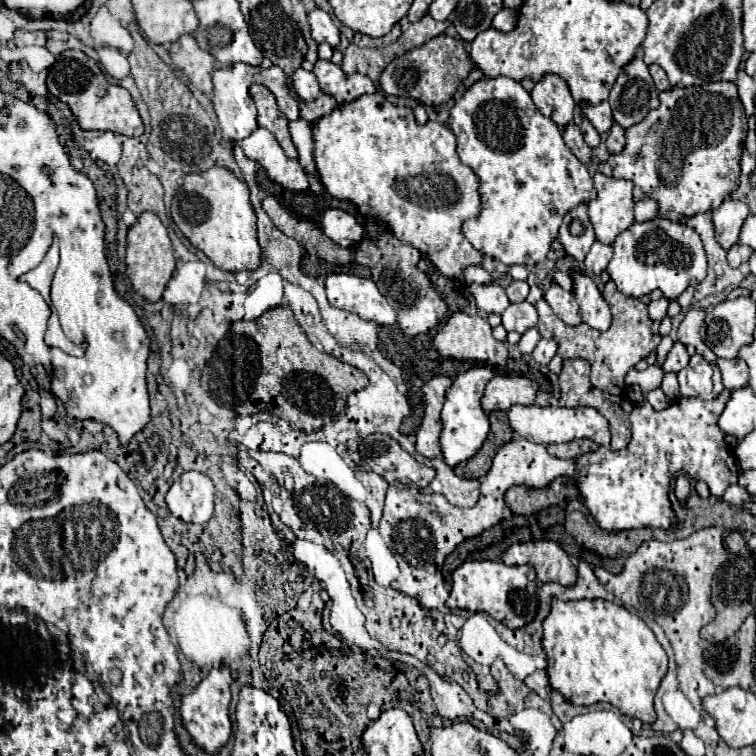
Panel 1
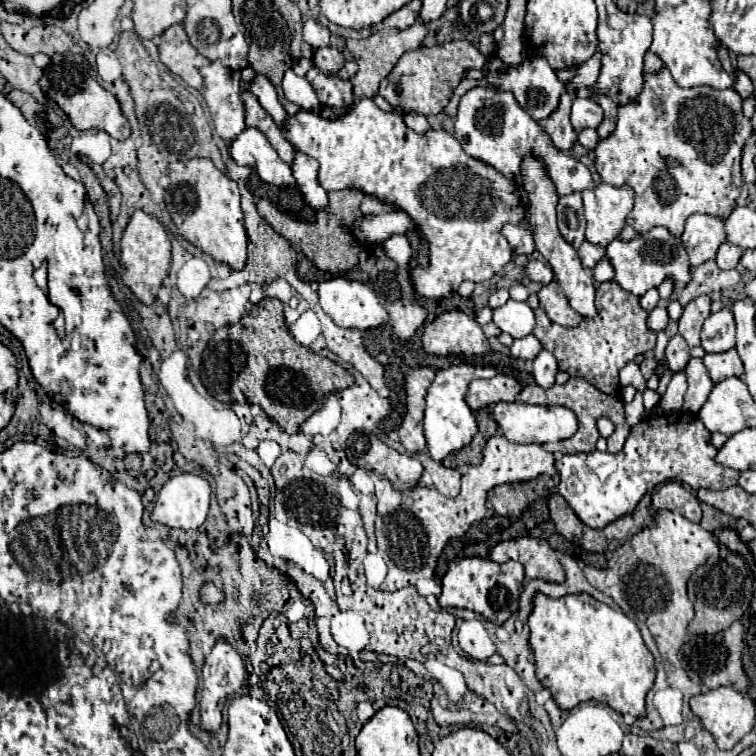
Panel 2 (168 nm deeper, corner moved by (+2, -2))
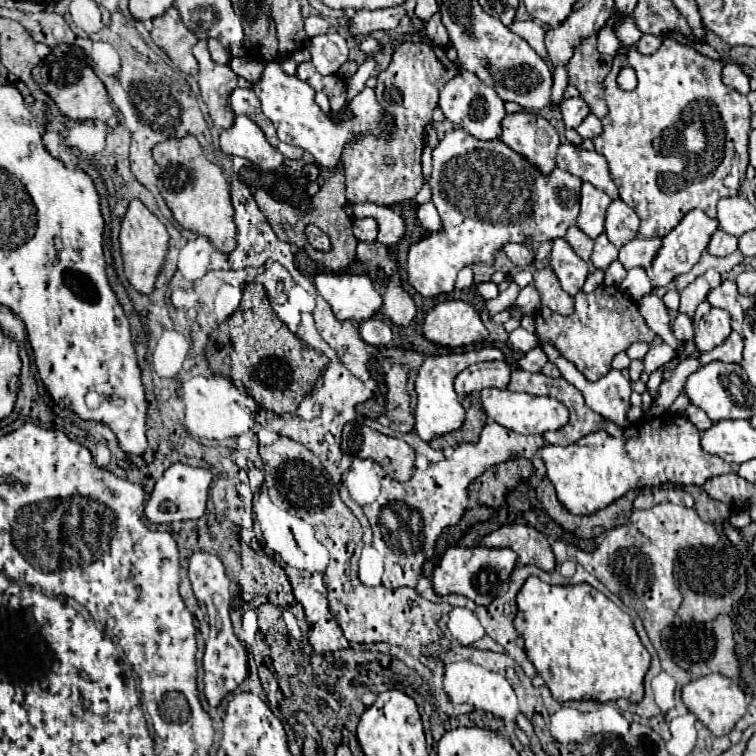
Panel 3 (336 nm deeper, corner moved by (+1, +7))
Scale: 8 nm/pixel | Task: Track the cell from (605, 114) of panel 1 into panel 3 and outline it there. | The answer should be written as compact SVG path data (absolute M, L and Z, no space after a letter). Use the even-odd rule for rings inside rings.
M571 97L567 101L561 101L559 109L561 109L561 115L563 115L565 127L573 127L573 129L577 129L579 123L589 115L587 103L581 97Z

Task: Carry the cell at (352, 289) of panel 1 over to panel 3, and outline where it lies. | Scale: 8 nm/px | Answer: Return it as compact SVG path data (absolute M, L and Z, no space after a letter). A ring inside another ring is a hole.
M321 273L315 277L315 289L339 321L361 323L371 319L383 305L381 295L367 275Z

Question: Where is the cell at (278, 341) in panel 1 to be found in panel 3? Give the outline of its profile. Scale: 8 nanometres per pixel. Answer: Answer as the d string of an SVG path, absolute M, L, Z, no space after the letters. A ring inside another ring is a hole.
M245 283L241 305L219 329L223 329L223 337L229 341L229 377L235 387L245 389L259 407L277 415L295 413L297 405L313 389L315 379L327 365L327 357L321 353L305 353L303 341L275 317L261 283Z

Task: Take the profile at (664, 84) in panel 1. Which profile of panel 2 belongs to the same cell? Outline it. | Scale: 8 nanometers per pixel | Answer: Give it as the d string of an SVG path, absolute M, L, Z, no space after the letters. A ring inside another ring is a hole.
M646 54L646 58L644 58L644 72L646 74L656 74L656 72L660 72L662 70L662 60L656 56L656 54Z

